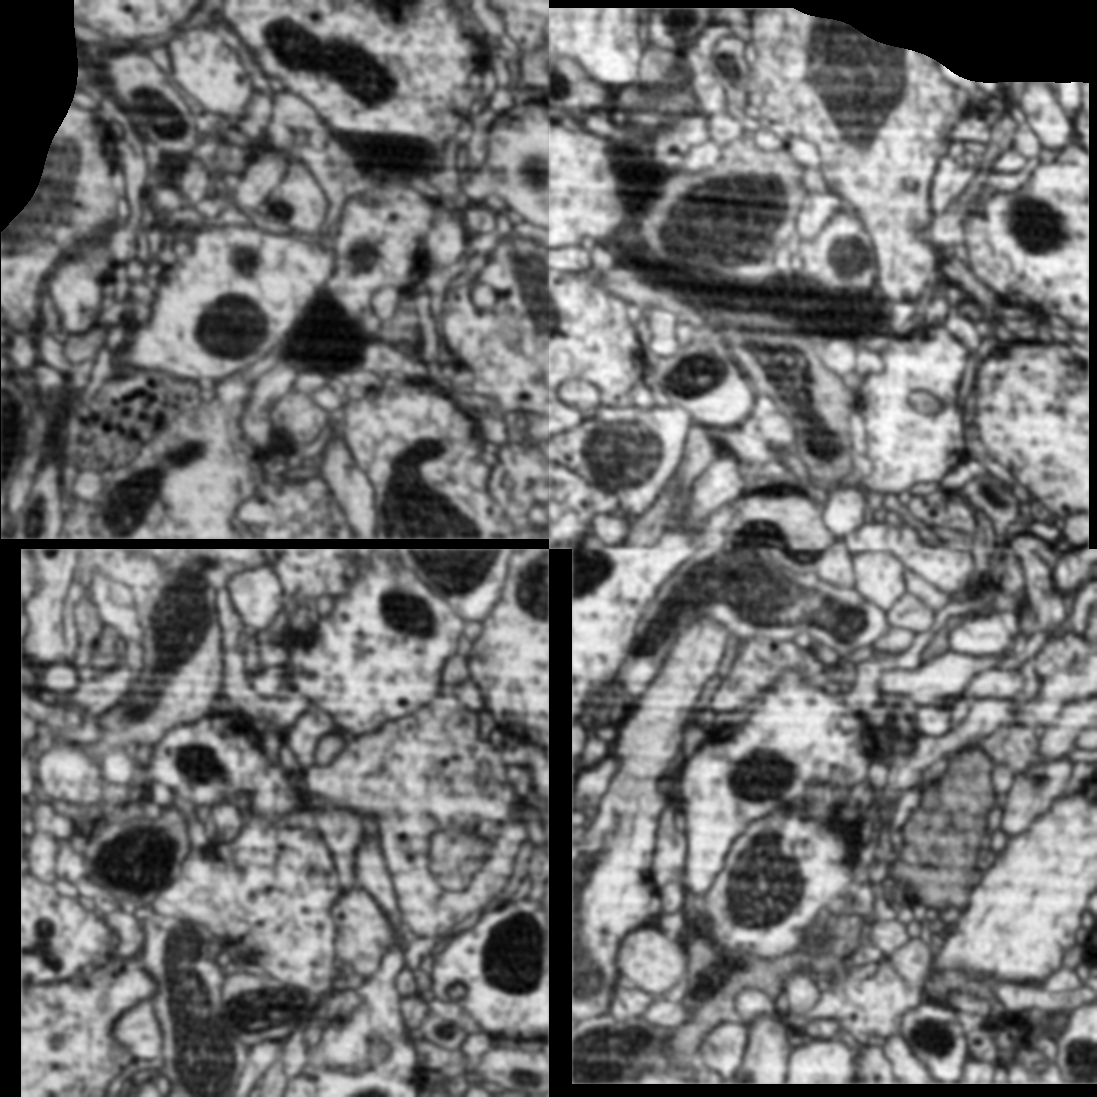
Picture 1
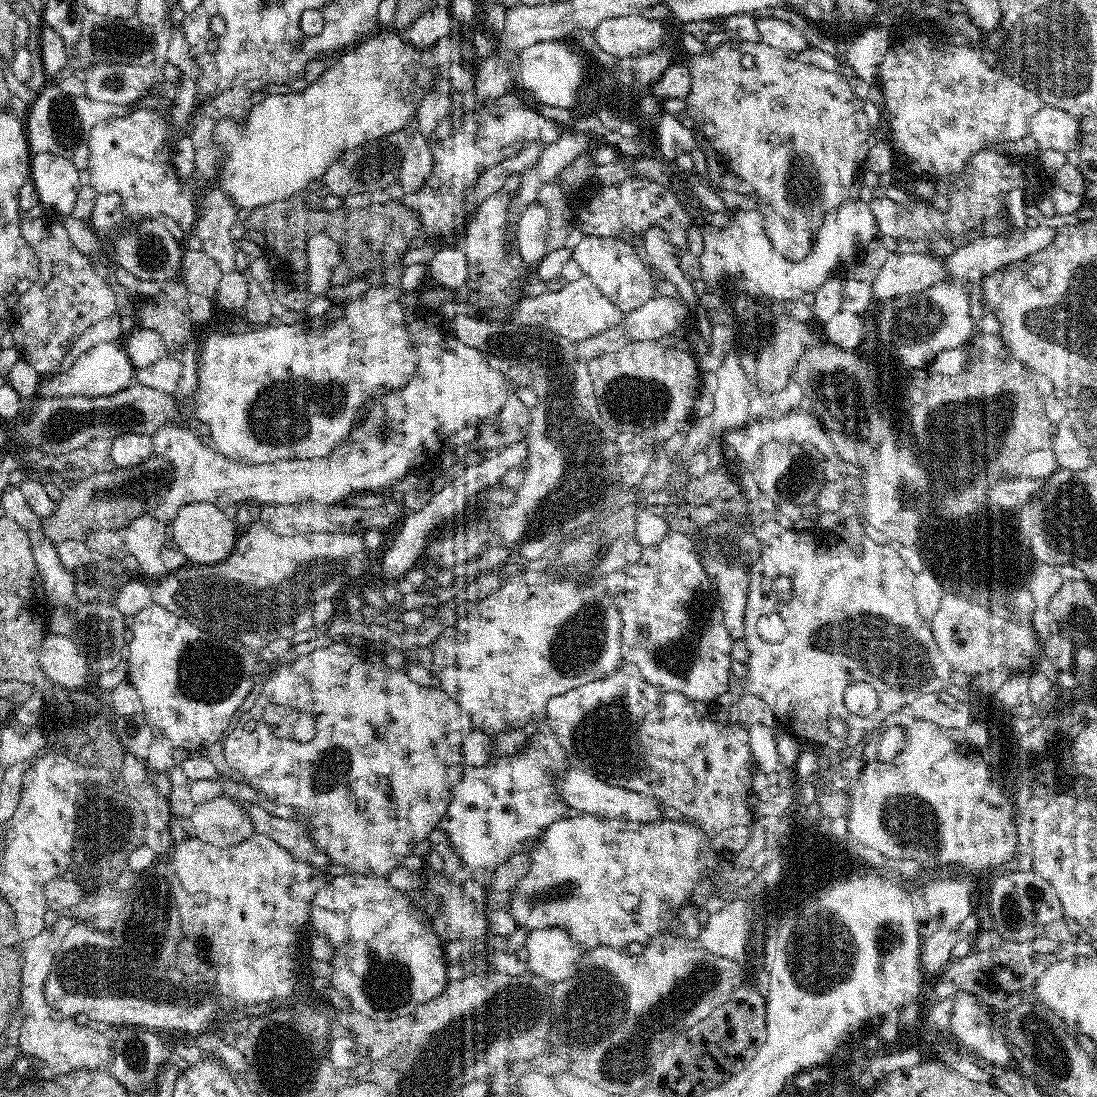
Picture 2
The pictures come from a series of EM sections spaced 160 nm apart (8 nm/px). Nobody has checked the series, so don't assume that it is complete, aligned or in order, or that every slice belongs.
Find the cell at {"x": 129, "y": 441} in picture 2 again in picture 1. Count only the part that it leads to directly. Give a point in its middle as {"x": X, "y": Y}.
{"x": 724, "y": 1050}

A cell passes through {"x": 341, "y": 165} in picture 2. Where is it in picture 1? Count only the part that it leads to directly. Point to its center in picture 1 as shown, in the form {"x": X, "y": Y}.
{"x": 1032, "y": 794}

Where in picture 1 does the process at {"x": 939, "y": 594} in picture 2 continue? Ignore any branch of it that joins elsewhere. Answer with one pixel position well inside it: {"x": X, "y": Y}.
{"x": 577, "y": 259}

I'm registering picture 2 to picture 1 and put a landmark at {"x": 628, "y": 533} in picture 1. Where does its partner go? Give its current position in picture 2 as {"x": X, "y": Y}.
{"x": 653, "y": 536}

